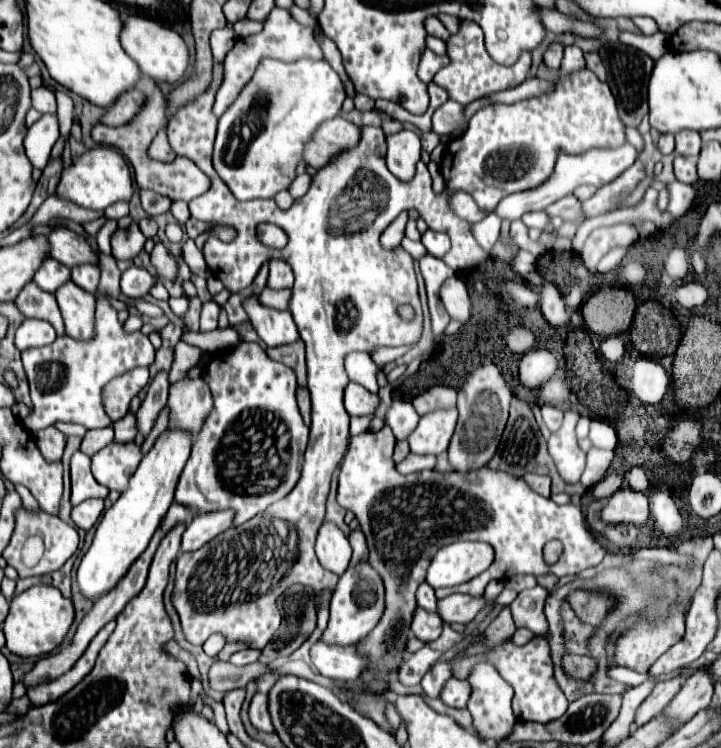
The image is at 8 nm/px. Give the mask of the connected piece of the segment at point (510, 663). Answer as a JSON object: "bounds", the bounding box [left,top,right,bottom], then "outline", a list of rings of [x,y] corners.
{"bounds":[455,635,567,722],"outline":[[[483,635],[475,637],[466,647],[457,651],[455,655],[455,678],[463,680],[467,678],[471,666],[477,660],[489,660],[495,664],[495,668],[499,670],[499,674],[513,686],[515,696],[513,696],[513,712],[515,718],[519,720],[531,720],[531,722],[551,722],[559,716],[563,716],[563,712],[567,710],[567,698],[563,696],[563,692],[559,690],[555,678],[553,678],[553,664],[551,664],[551,656],[549,656],[549,644],[545,638],[535,636],[531,642],[527,642],[525,646],[515,646],[511,640],[493,648],[491,652],[483,654],[483,656],[465,657],[463,654],[469,646],[476,644],[483,638]]]}

